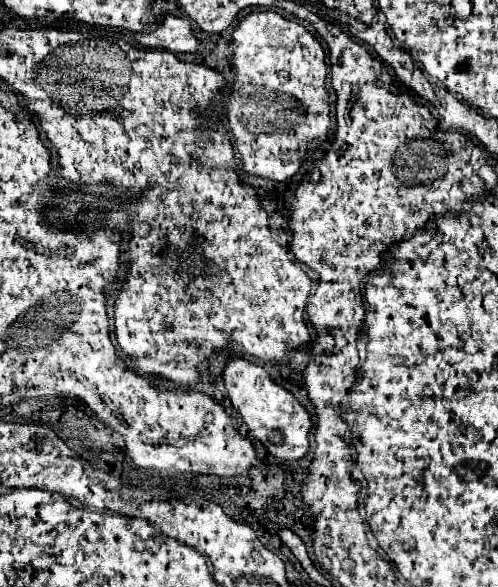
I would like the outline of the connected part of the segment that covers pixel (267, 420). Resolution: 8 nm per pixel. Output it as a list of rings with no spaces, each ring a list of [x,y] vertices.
[[[238,358],[230,360],[224,368],[224,382],[228,398],[232,400],[234,408],[242,414],[252,438],[260,440],[266,446],[266,450],[280,460],[296,462],[306,456],[310,446],[308,436],[312,428],[310,414],[286,388],[274,384],[262,366]]]

